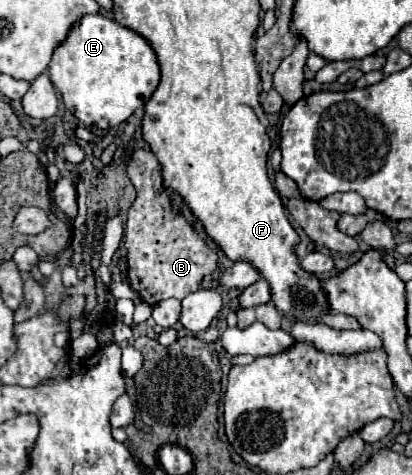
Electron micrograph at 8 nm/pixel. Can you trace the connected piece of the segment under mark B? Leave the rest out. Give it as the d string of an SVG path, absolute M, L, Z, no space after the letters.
M136 150L132 154L128 162L128 178L136 188L136 200L128 210L124 232L124 244L128 250L128 282L148 304L172 296L182 300L200 288L202 278L216 268L218 256L194 232L184 216L172 210L170 198L164 192L160 164L150 150Z

